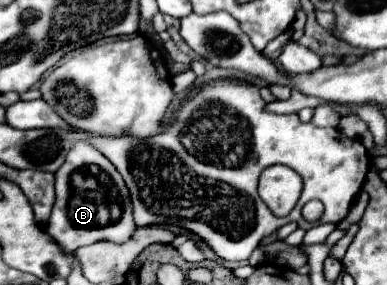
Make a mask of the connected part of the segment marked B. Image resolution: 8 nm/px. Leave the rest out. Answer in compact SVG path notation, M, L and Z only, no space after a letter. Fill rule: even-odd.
M74 143L64 165L56 171L56 203L44 231L66 255L74 255L78 247L100 239L122 243L134 229L130 193L116 167L90 143Z

